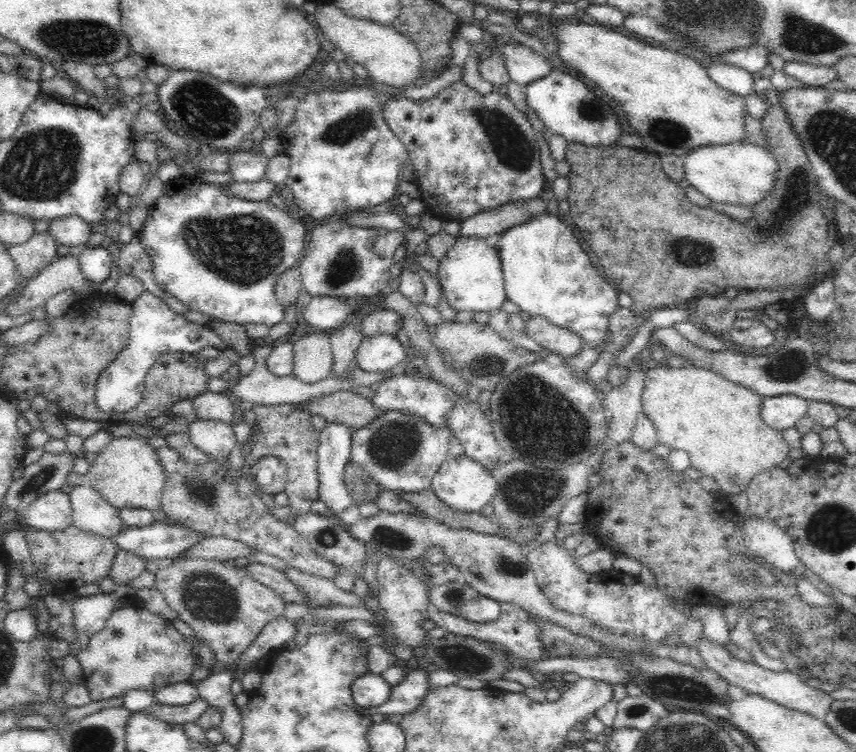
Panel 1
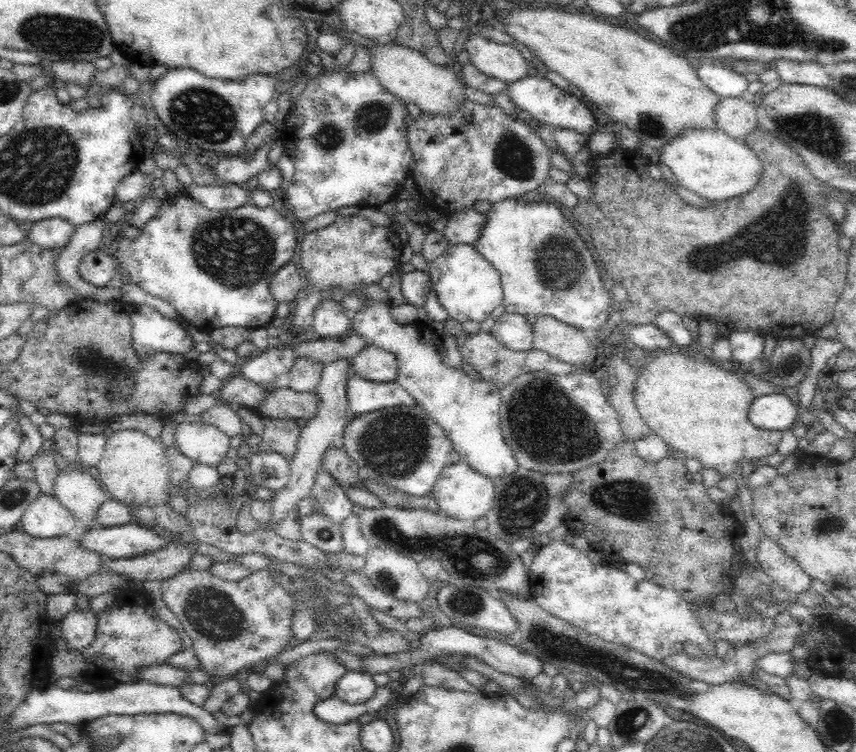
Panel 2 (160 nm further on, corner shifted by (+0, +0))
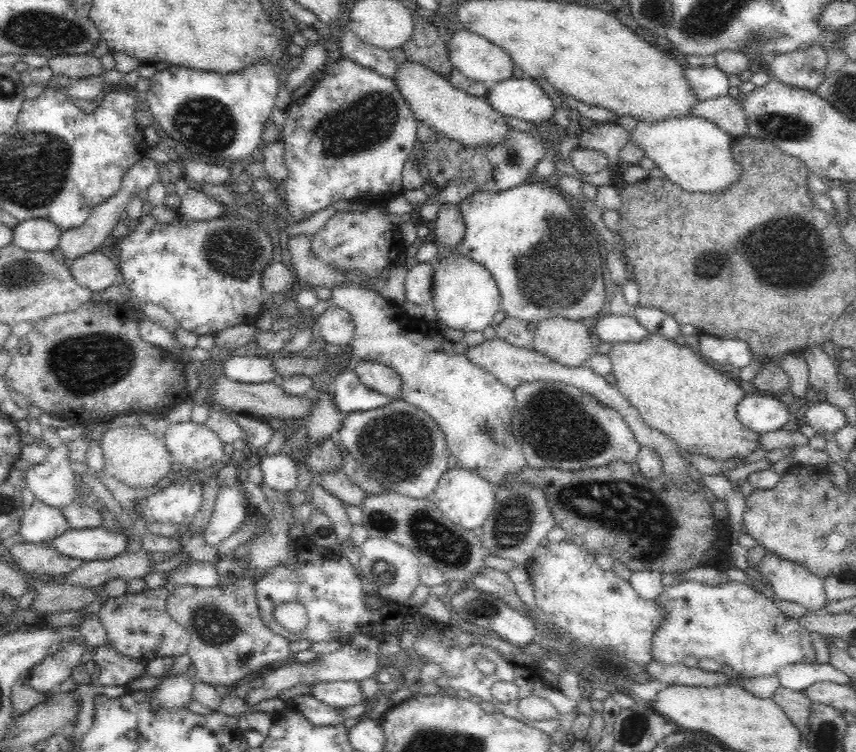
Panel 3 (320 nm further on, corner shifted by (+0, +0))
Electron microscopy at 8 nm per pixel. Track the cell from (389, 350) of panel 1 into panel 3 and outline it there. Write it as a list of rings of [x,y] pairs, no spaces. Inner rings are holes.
[[[361,360],[356,367],[360,382],[378,395],[396,400],[403,387],[400,375],[384,363]]]

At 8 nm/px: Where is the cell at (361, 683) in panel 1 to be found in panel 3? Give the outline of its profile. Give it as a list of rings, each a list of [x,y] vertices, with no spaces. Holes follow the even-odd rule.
[[[319,682],[311,686],[310,694],[318,701],[336,708],[354,706],[363,701],[359,682]]]

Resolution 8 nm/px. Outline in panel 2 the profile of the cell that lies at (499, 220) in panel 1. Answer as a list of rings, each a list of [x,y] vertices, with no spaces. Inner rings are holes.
[[[476,209],[458,210],[458,212],[444,213],[446,224],[441,234],[449,243],[449,247],[456,244],[470,244],[480,237],[480,230],[484,226],[484,214]]]

